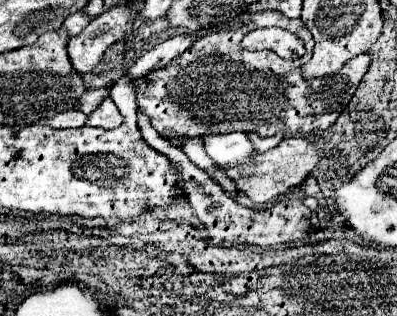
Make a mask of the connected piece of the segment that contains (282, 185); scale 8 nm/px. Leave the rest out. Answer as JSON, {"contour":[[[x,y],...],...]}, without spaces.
{"contour":[[[289,137],[289,139],[283,139],[275,149],[269,149],[267,153],[255,153],[257,171],[253,175],[241,175],[239,171],[229,167],[225,167],[225,171],[235,181],[237,189],[243,195],[247,195],[255,203],[267,203],[283,195],[287,189],[301,185],[311,175],[311,171],[319,165],[321,159],[323,159],[323,151],[319,143],[303,139],[303,137]]]}

